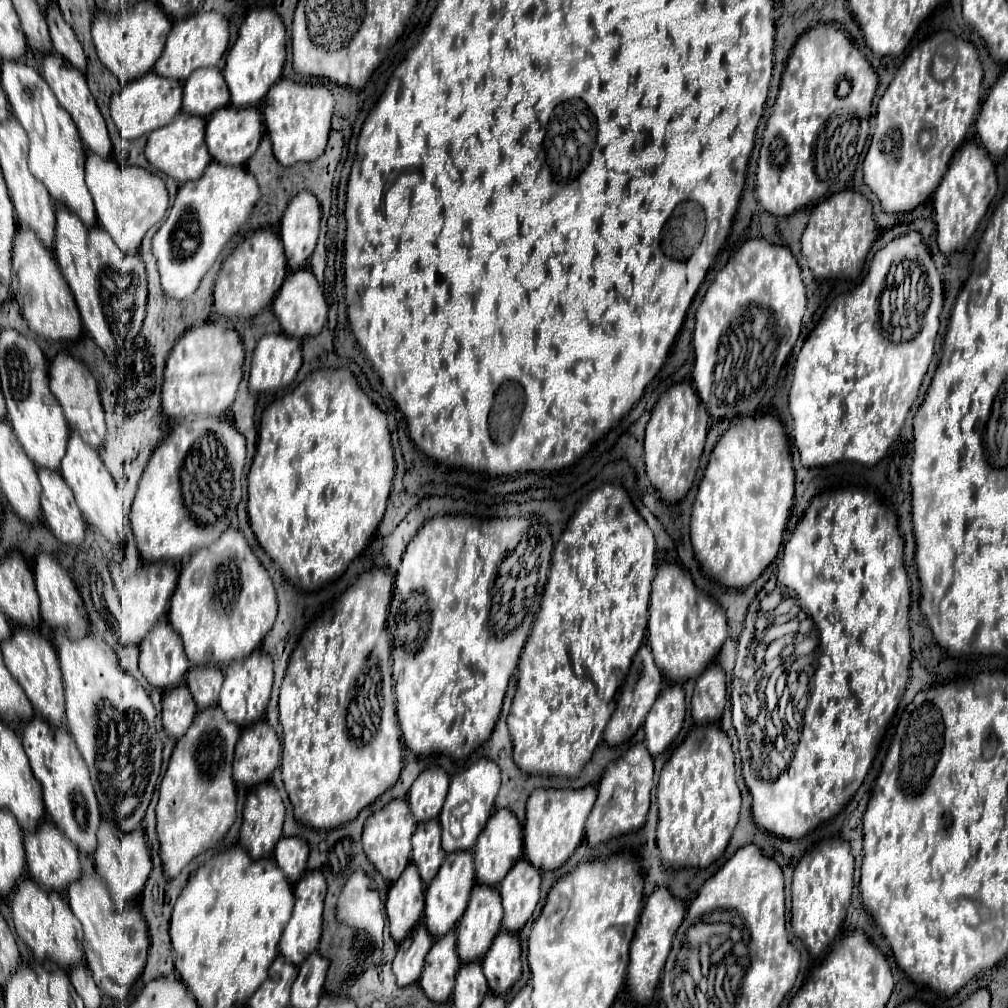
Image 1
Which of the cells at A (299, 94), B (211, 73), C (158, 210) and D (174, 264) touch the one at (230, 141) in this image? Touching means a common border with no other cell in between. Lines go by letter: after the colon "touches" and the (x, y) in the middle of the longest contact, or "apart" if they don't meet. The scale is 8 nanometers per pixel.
A: touches (262, 121)
B: touches (218, 110)
C: apart
D: touches (226, 164)

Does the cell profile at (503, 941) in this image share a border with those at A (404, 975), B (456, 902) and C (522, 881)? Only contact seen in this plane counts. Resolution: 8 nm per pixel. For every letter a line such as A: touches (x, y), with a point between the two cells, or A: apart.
A: apart
B: apart
C: touches (508, 931)

